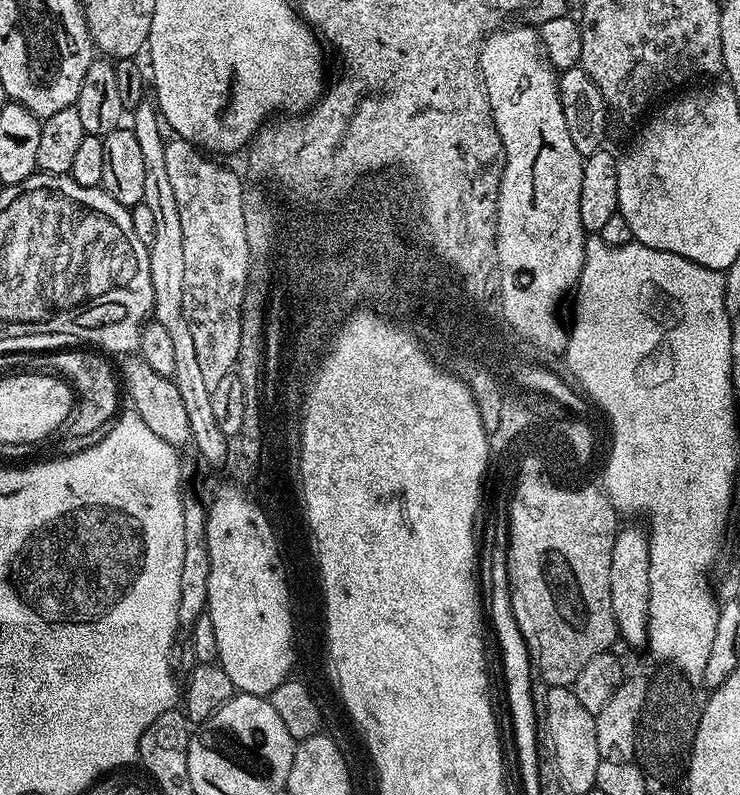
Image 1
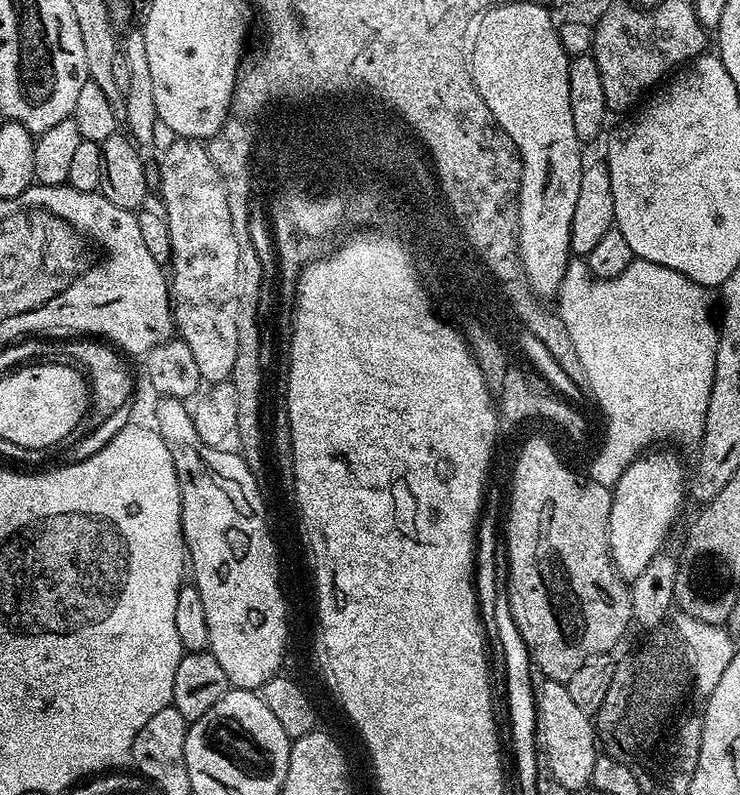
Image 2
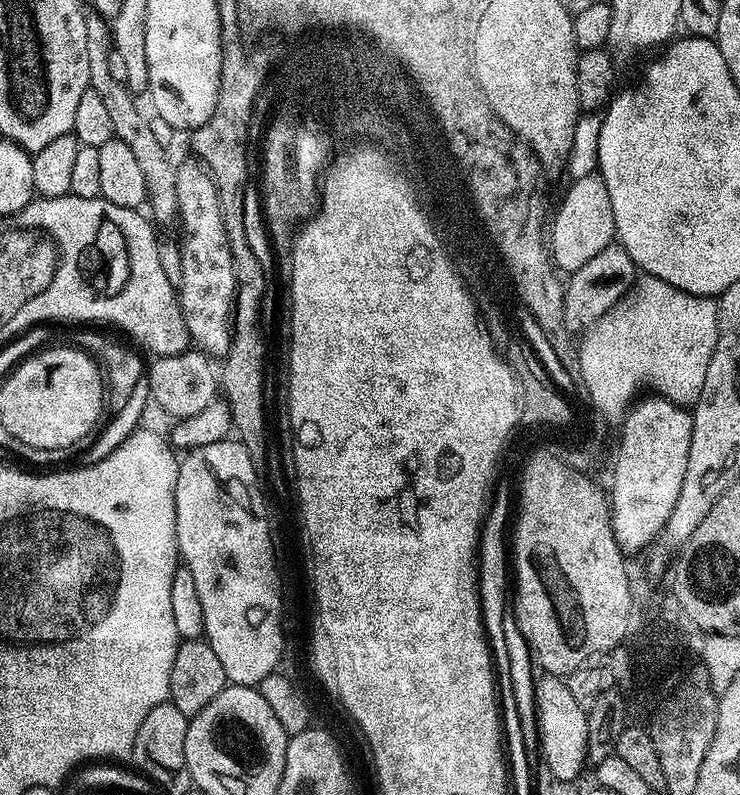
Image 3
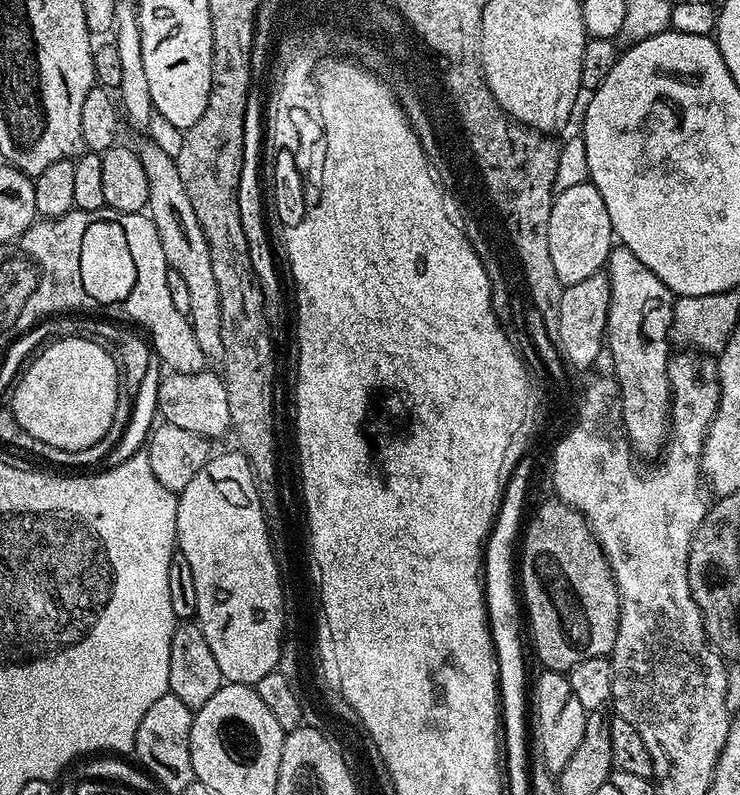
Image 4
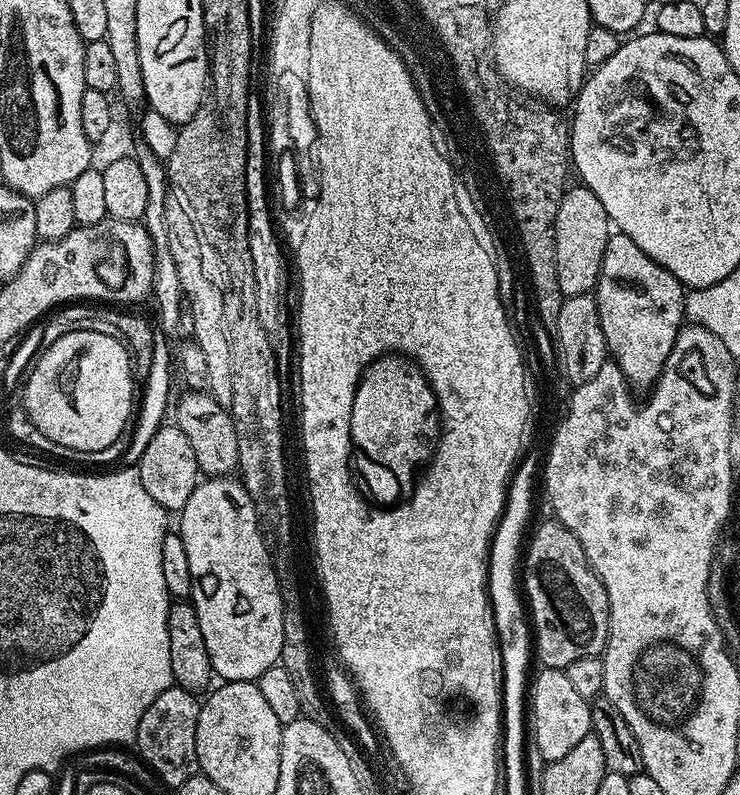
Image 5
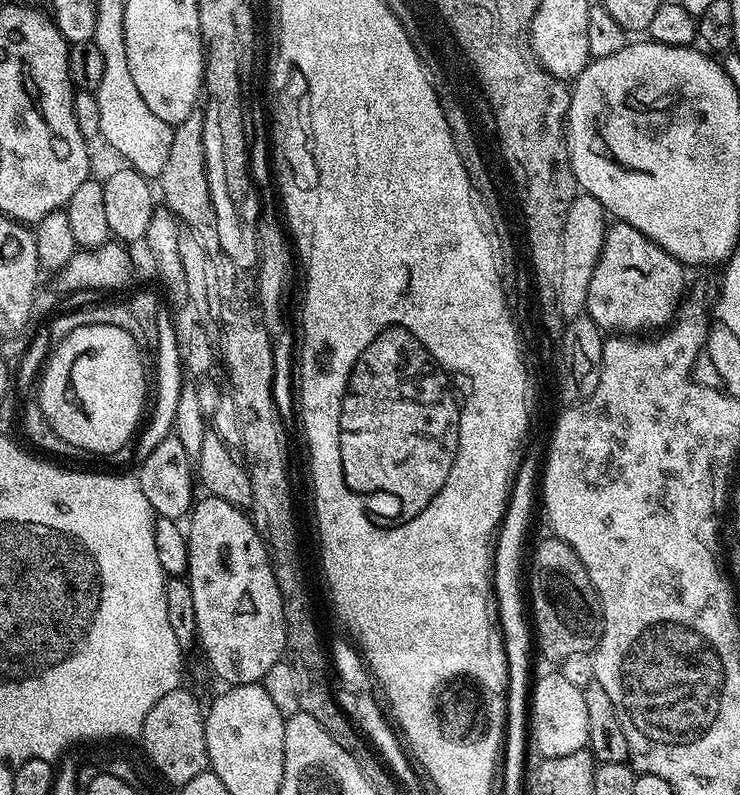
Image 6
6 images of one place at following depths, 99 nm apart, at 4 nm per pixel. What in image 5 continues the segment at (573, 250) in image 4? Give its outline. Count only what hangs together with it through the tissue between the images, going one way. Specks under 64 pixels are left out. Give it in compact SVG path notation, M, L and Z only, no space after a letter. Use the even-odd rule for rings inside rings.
M569 187L556 215L558 286L564 297L589 294L595 289L602 270L602 258L606 254L609 235L610 221L602 202L598 202L598 198L589 188Z

